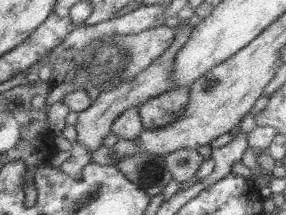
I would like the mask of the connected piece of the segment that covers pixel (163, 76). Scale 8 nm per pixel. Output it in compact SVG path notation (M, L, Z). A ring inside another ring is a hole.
M180 25L175 28L173 42L166 48L160 57L154 59L152 63L130 79L126 83L120 83L118 87L114 87L108 91L100 91L100 94L90 103L90 106L85 111L77 112L77 121L75 123L76 142L86 146L88 154L91 155L94 150L98 150L103 144L103 139L106 134L110 134L111 122L120 116L120 113L131 106L139 106L150 98L154 98L174 87L172 79L170 79L170 72L172 72L172 65L174 56L178 50L184 45L184 42L190 38L192 32L190 25Z

